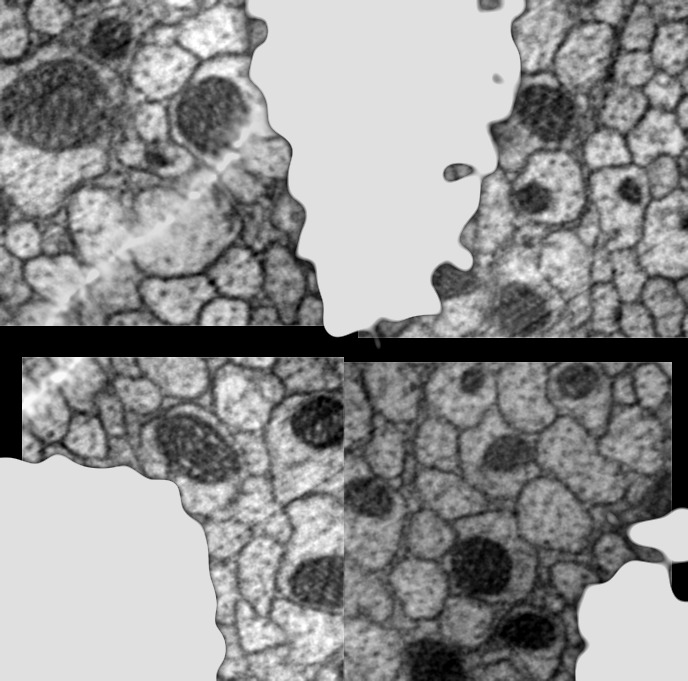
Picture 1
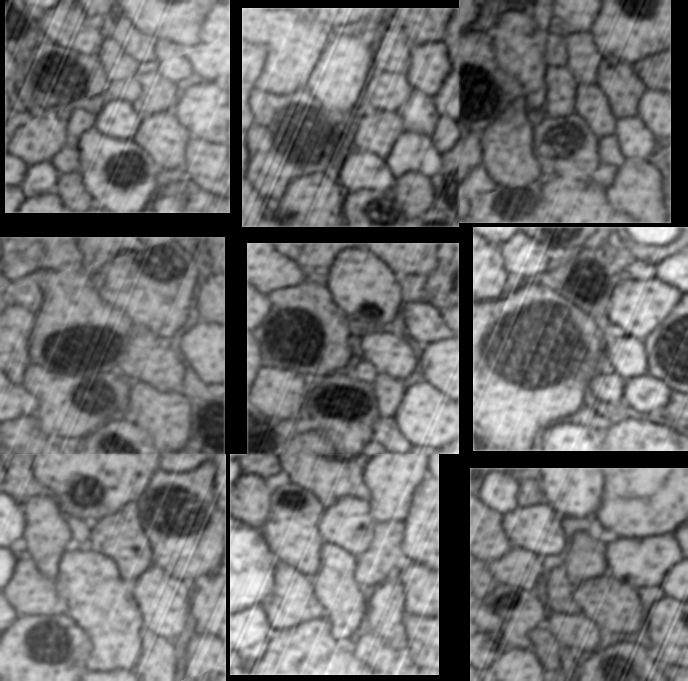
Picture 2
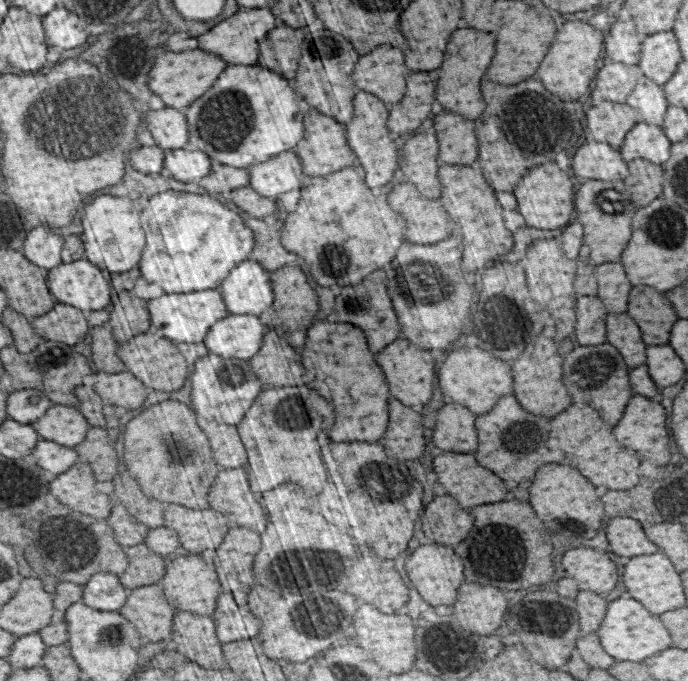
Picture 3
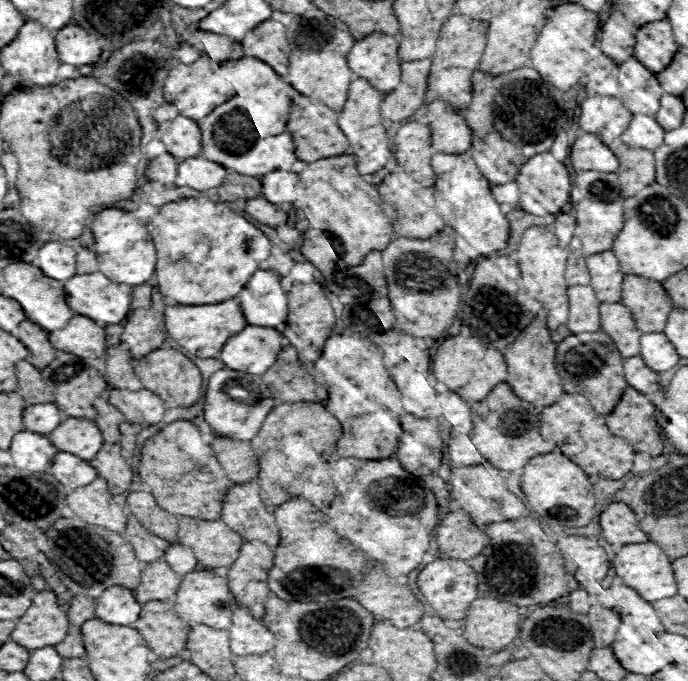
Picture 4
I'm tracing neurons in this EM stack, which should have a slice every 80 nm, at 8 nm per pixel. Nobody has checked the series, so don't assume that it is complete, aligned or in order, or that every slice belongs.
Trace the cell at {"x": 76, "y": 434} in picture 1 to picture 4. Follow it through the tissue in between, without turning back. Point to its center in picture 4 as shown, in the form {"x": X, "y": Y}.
{"x": 80, "y": 437}

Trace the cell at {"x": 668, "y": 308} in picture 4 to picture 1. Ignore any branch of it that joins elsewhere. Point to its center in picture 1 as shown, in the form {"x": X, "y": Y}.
{"x": 660, "y": 296}

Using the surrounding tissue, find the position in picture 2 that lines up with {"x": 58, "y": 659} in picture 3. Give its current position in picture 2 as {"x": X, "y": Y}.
{"x": 74, "y": 187}

